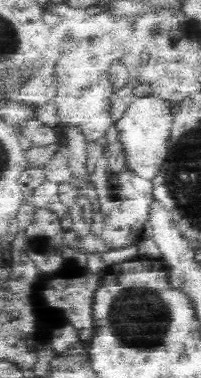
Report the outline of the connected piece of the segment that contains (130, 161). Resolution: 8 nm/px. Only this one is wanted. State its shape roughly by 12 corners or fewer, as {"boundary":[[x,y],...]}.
{"boundary":[[141,89],[114,125],[133,176],[155,179],[175,107]]}

